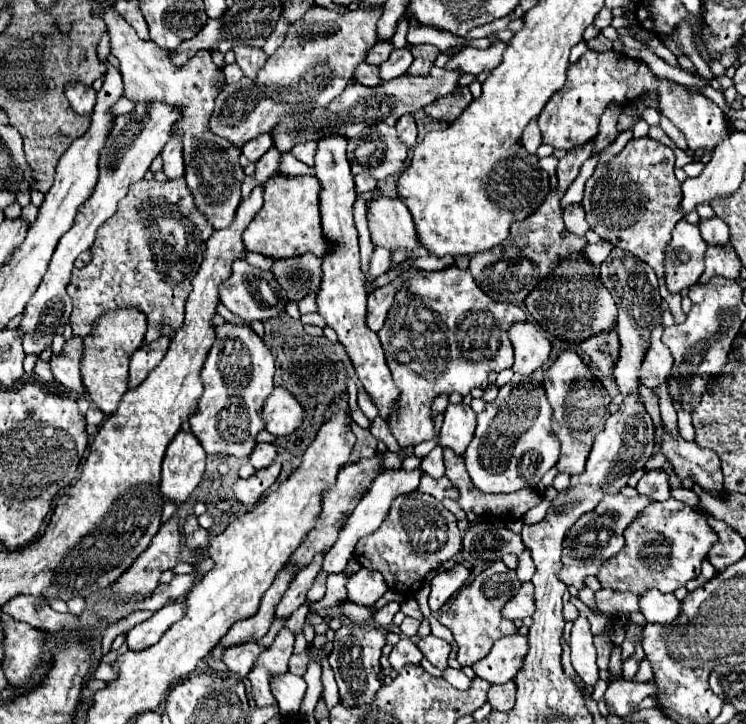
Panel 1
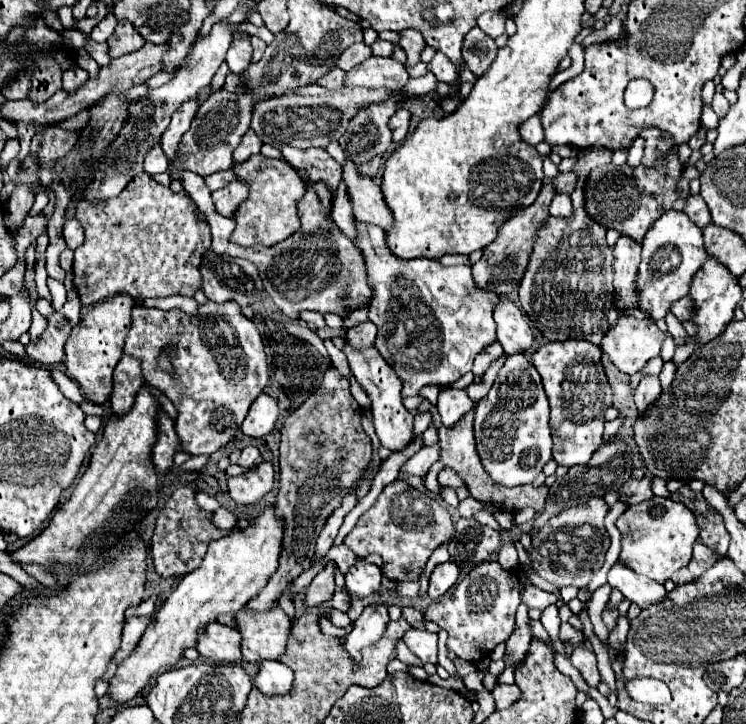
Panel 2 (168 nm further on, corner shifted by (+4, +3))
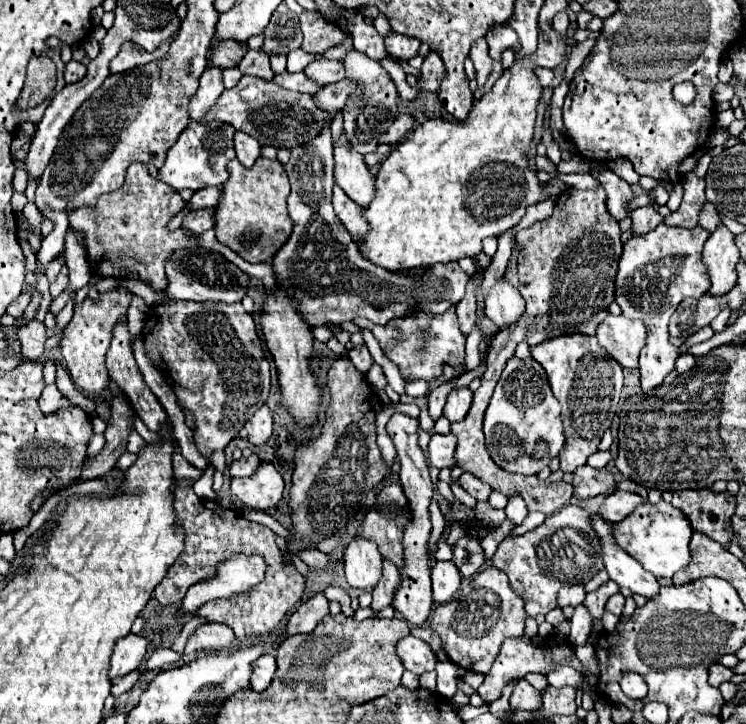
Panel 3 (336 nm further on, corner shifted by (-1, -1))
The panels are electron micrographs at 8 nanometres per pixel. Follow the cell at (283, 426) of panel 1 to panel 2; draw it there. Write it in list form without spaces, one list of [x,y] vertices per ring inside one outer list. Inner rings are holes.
[[[262,393],[252,403],[252,407],[242,423],[242,433],[250,435],[250,437],[264,437],[274,429],[276,421],[278,421],[278,403],[276,403],[276,399]]]

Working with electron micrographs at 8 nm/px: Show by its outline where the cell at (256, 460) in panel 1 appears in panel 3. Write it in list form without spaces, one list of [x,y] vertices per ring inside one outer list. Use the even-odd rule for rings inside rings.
[[[253,453],[249,457],[241,457],[239,461],[233,461],[229,467],[229,473],[231,473],[231,477],[251,477],[257,471],[259,463],[261,463],[261,459]]]

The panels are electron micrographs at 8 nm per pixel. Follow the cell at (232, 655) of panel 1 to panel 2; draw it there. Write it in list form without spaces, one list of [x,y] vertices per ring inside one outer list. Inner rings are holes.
[[[208,623],[198,631],[196,651],[212,661],[240,661],[240,633],[220,623]]]

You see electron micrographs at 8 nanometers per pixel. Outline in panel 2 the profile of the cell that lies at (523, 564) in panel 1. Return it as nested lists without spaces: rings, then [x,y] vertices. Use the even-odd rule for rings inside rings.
[[[487,510],[477,511],[473,516],[482,525],[487,525],[502,533],[502,527],[498,524],[493,514]]]

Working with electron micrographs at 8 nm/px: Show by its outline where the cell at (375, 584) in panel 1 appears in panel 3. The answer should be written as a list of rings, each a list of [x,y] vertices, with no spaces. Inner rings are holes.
[[[363,537],[345,547],[345,577],[347,583],[361,591],[371,591],[381,579],[383,557],[373,541]]]

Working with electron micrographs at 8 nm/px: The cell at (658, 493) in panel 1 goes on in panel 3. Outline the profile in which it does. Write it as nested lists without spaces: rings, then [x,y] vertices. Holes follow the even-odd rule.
[[[613,491],[611,495],[607,495],[607,499],[603,501],[599,515],[611,523],[619,523],[621,519],[625,519],[637,505],[643,505],[643,501],[647,503],[647,499],[643,499],[641,495],[635,495],[631,491]]]

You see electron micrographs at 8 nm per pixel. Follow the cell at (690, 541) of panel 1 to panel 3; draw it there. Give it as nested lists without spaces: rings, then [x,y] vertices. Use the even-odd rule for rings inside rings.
[[[659,501],[655,505],[651,503],[639,505],[629,517],[625,517],[613,527],[613,535],[619,547],[623,547],[623,551],[627,551],[633,559],[637,559],[655,577],[671,579],[691,561],[689,541],[693,535],[693,527],[691,523],[687,523],[687,515],[683,515],[681,509],[665,501]]]

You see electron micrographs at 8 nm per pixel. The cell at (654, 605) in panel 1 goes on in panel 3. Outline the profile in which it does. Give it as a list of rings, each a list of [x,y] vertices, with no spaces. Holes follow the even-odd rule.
[[[591,513],[591,521],[593,521],[597,535],[601,537],[603,561],[605,561],[605,569],[607,569],[609,577],[619,587],[627,587],[633,593],[643,595],[645,599],[653,599],[661,587],[659,581],[655,579],[655,575],[645,571],[633,557],[629,557],[619,545],[615,545],[609,527],[601,521],[601,517],[597,513]]]

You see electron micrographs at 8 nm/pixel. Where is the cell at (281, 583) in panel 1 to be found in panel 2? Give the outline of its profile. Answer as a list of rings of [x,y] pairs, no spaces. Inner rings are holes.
[[[330,367],[320,387],[288,415],[280,439],[280,493],[274,513],[284,521],[278,569],[266,587],[248,603],[254,611],[266,611],[278,603],[286,585],[312,567],[316,539],[326,519],[342,505],[344,495],[356,489],[356,481],[372,459],[370,437],[362,429],[362,409],[350,395],[348,379]]]

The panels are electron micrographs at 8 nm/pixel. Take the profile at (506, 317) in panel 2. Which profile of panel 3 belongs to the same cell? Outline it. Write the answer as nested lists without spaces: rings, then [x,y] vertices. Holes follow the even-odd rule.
[[[499,279],[485,299],[485,315],[497,325],[497,329],[511,327],[523,315],[525,301],[521,293],[505,279]]]

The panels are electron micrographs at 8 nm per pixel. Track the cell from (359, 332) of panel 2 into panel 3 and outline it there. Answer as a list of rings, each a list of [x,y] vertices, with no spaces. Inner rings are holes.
[[[365,343],[355,345],[353,349],[349,349],[349,361],[351,361],[361,373],[367,373],[367,371],[371,369],[371,365],[373,365],[373,357],[371,357],[371,353],[369,353],[369,349],[367,349]]]

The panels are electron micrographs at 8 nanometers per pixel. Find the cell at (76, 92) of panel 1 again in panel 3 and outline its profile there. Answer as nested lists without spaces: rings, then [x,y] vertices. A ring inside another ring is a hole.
[[[71,59],[65,67],[65,83],[75,83],[75,81],[83,79],[83,75],[85,75],[85,65]]]

